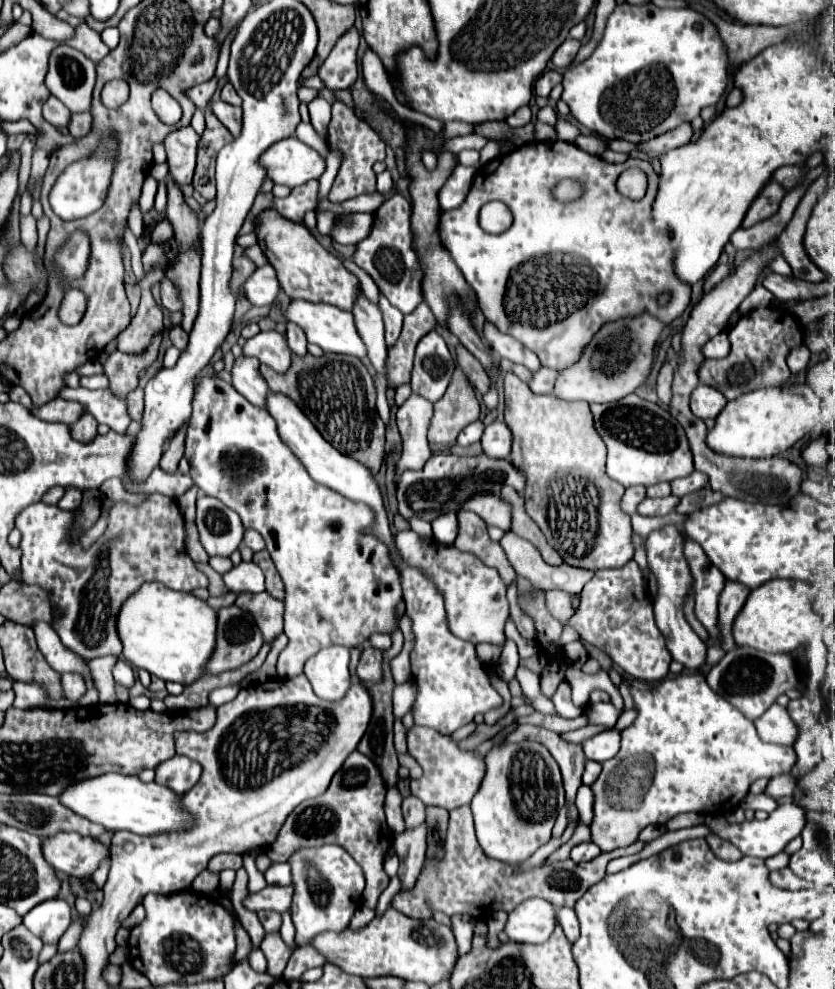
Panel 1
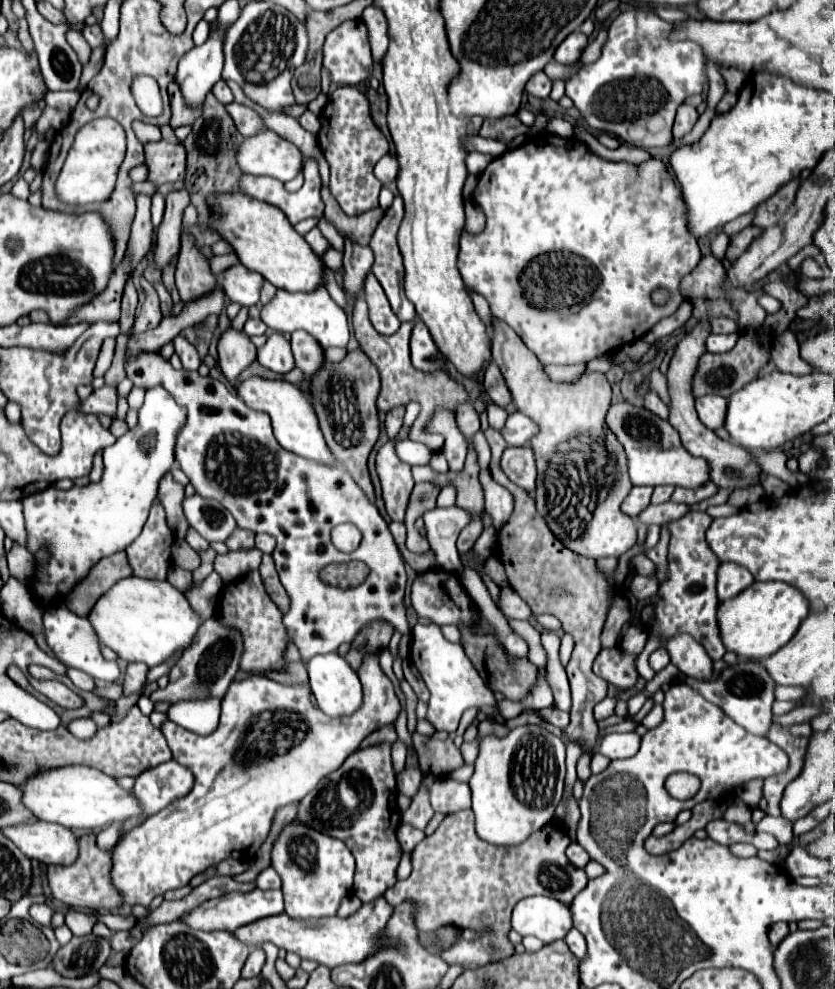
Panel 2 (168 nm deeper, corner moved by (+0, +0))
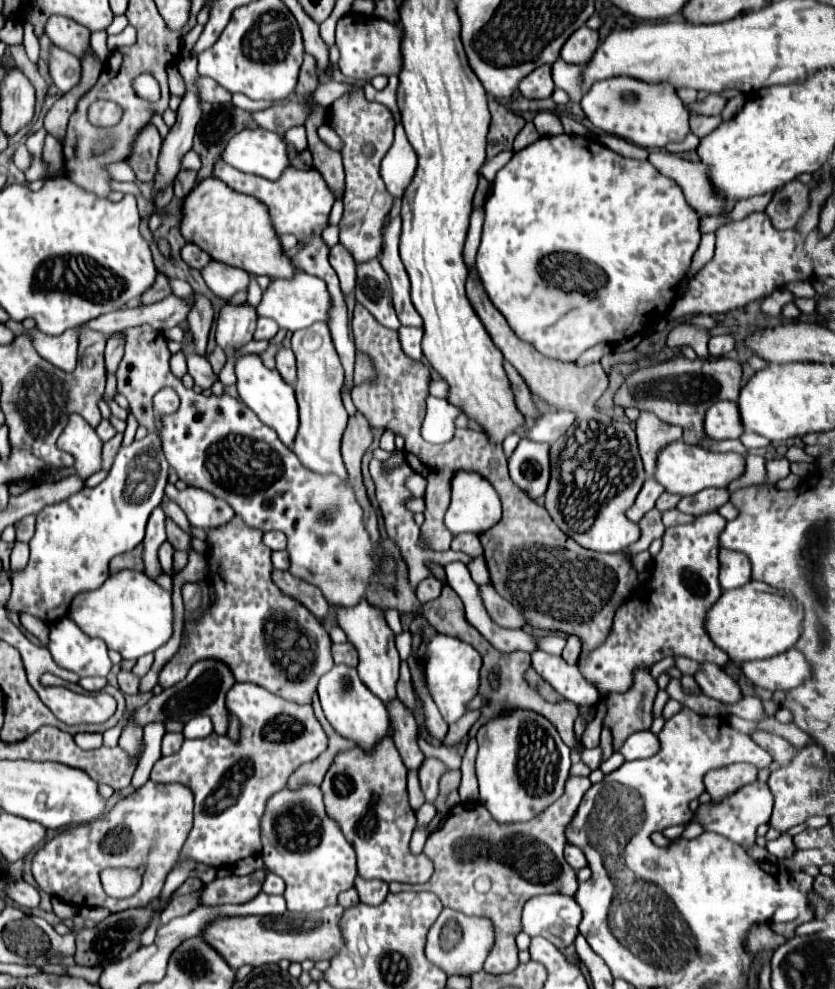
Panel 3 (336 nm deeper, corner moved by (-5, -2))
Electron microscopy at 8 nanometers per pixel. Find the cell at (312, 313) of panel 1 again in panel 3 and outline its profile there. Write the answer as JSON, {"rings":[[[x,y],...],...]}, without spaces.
{"rings":[[[298,271],[294,279],[272,279],[272,283],[264,289],[262,301],[258,303],[256,311],[260,317],[270,317],[282,329],[288,329],[294,333],[298,329],[310,327],[314,321],[326,321],[328,307],[330,307],[330,297],[326,291],[326,283],[314,275]]]}

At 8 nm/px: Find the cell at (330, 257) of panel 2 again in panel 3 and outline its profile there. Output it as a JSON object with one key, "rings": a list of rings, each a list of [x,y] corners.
{"rings":[[[338,243],[338,245],[334,245],[330,249],[330,265],[334,267],[334,271],[340,277],[342,293],[344,295],[352,293],[354,291],[354,283],[356,283],[356,263],[354,263],[352,253],[342,243]]]}

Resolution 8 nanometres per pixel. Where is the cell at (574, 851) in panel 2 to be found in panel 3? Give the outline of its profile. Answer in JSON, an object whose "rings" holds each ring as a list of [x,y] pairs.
{"rings":[[[566,845],[566,849],[564,849],[564,859],[566,859],[566,863],[572,867],[572,869],[582,869],[582,867],[586,867],[586,857],[582,855],[582,851],[578,849],[578,847],[574,847],[574,845]]]}

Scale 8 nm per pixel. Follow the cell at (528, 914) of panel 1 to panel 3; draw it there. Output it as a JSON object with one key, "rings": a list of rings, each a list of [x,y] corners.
{"rings":[[[538,895],[524,905],[522,927],[530,937],[544,937],[558,949],[566,949],[578,935],[582,911],[568,895]]]}

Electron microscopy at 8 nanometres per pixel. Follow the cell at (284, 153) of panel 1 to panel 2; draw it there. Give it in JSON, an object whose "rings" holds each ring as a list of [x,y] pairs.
{"rings":[[[261,131],[241,143],[237,163],[247,175],[267,175],[287,183],[301,173],[303,153],[277,133]]]}

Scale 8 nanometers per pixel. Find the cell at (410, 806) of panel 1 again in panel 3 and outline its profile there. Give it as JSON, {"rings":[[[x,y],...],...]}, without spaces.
{"rings":[[[396,697],[386,703],[392,723],[392,741],[408,769],[418,769],[424,761],[424,753],[418,747],[418,725],[412,711]]]}

